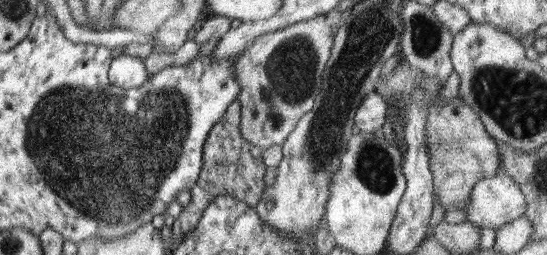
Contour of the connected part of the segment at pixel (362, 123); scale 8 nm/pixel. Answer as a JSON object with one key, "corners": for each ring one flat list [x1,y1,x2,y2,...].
{"corners":[[373,90,361,101,356,110,354,123,363,132,380,132,385,124,385,118,387,118,387,104,383,97]]}

